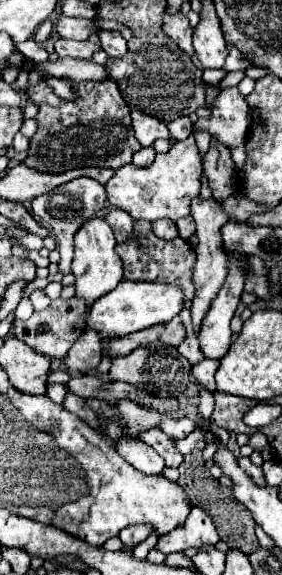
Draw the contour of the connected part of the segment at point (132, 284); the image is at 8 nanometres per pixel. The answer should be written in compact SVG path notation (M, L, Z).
M122 281L114 291L104 295L92 305L92 311L88 315L88 327L96 329L100 335L116 333L120 337L142 331L146 327L168 323L172 321L182 309L184 309L184 293L176 285L168 283L136 283L136 281Z

